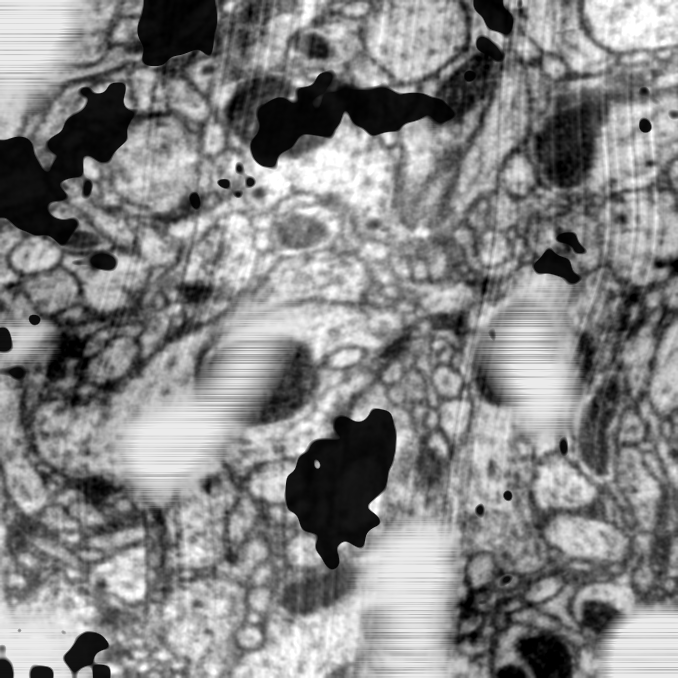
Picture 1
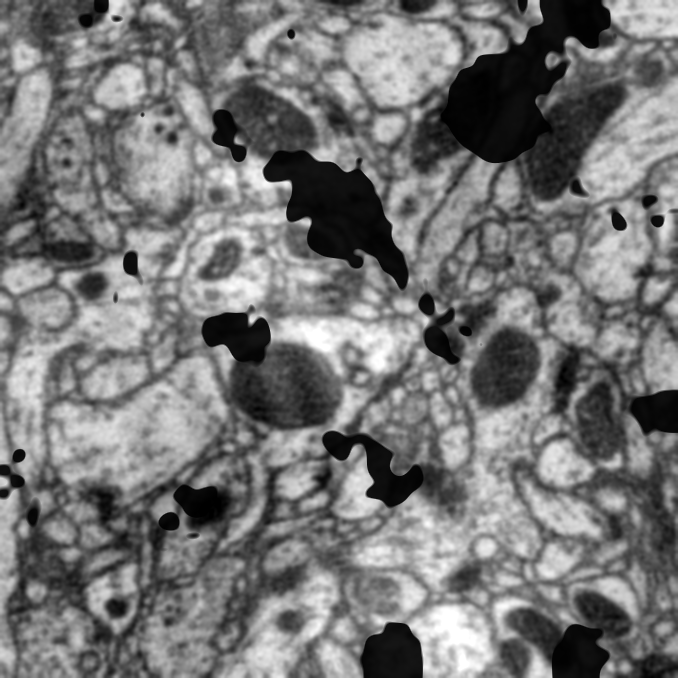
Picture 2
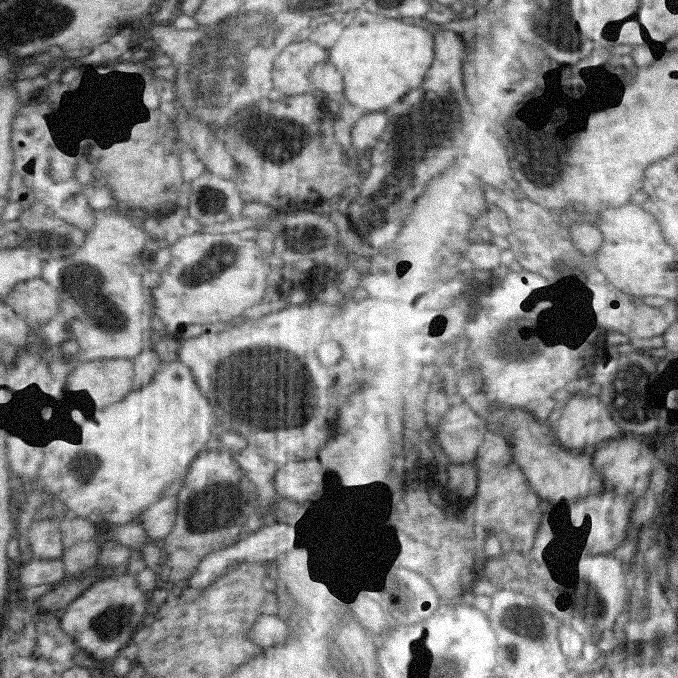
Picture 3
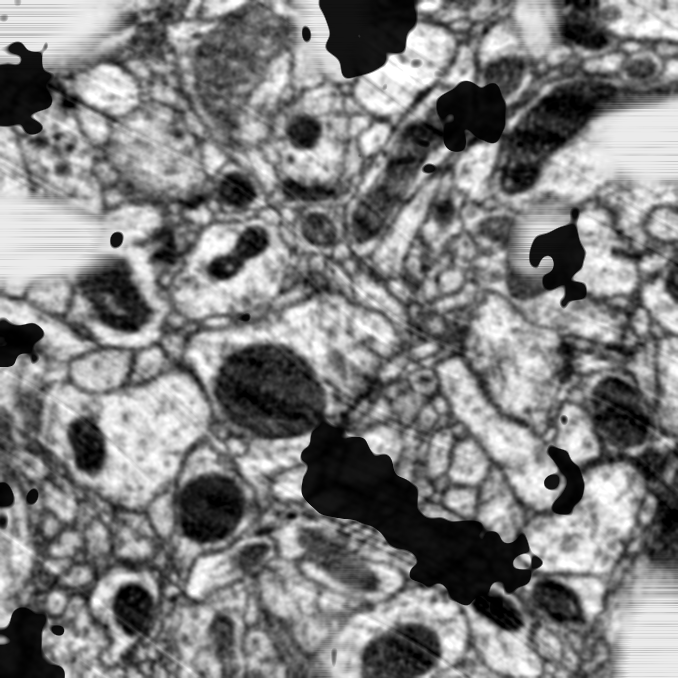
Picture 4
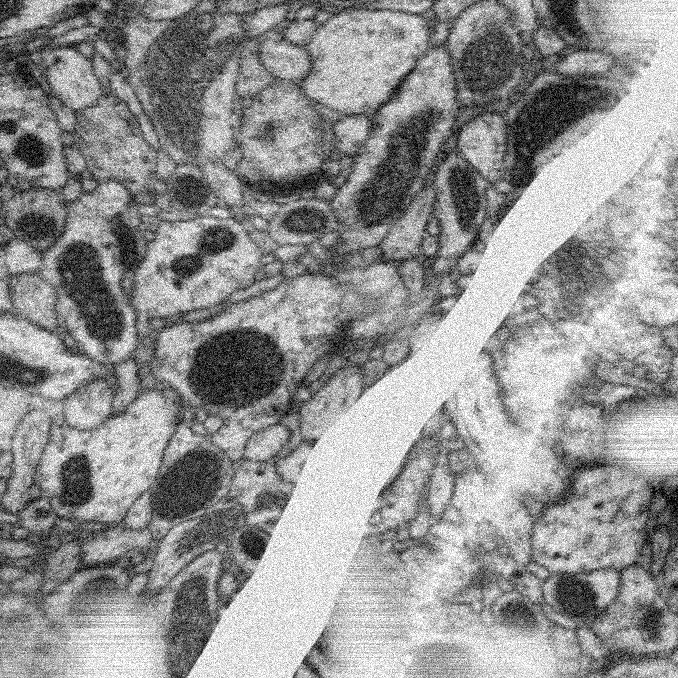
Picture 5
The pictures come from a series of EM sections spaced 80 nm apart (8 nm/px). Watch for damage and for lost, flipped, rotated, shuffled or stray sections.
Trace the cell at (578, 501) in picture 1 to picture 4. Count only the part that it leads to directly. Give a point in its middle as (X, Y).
(576, 443)

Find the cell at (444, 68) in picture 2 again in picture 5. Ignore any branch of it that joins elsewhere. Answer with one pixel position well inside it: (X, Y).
(362, 53)

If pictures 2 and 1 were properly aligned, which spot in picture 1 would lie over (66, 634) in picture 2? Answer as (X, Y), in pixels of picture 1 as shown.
(67, 610)

